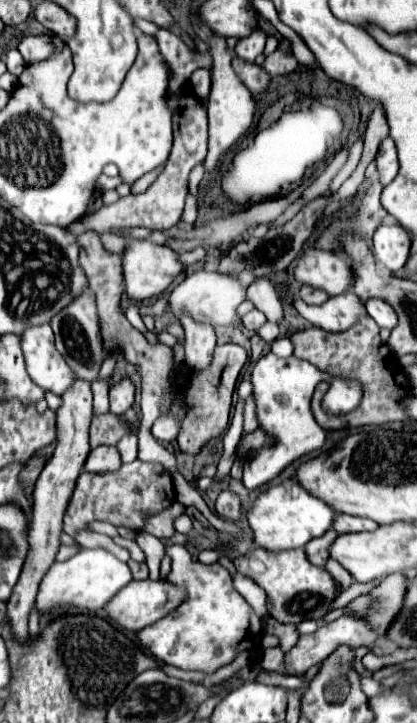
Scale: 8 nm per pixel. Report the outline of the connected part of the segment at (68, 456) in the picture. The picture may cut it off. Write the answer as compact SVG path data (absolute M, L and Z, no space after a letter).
M75 380L71 390L67 390L63 396L63 406L57 412L57 428L59 428L59 442L55 446L53 458L47 460L37 486L35 486L35 502L33 502L33 522L29 530L29 554L25 560L25 566L21 570L21 576L13 588L13 594L7 602L7 620L11 624L13 638L23 644L27 640L27 620L29 612L35 604L35 596L39 590L39 584L45 576L45 572L51 568L55 562L55 554L59 552L59 536L63 532L63 516L69 504L69 498L73 494L75 482L83 470L83 464L89 454L89 422L93 414L93 394L91 394L91 384L83 384L83 380Z

